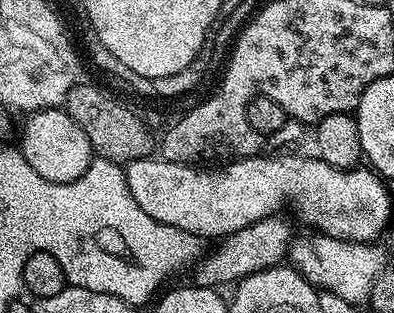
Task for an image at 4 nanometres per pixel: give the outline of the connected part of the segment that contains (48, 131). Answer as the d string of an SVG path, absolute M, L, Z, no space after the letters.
M65 109L36 110L22 126L22 143L20 149L24 160L44 176L49 182L71 182L80 176L90 166L92 151L88 136L84 136L84 128L68 116Z

